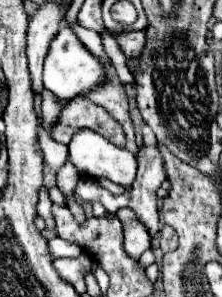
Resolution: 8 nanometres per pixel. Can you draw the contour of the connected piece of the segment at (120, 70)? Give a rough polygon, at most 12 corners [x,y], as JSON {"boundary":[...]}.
{"boundary":[[106,29],[102,31],[106,53],[112,60],[124,85],[135,81],[127,59],[116,40]]}

